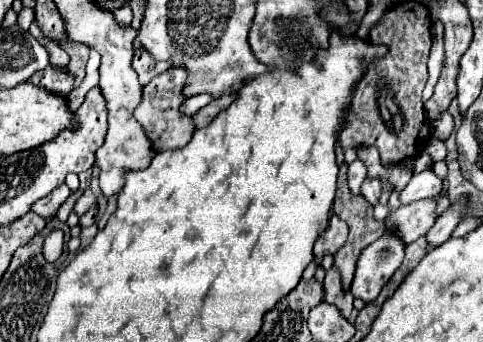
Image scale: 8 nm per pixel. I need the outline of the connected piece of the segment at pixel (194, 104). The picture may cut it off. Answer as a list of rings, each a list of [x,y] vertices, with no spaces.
[[[197,95],[197,97],[189,97],[189,99],[185,99],[183,101],[183,105],[179,107],[179,111],[183,113],[183,115],[193,115],[195,111],[199,111],[201,109],[201,105],[205,105],[205,103],[209,103],[211,101],[211,95]]]

